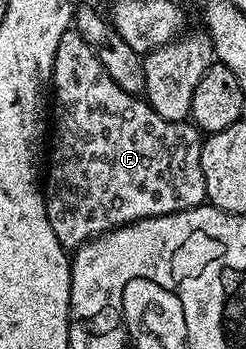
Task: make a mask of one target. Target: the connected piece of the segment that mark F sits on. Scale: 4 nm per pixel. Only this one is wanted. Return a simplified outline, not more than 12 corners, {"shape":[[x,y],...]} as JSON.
{"shape":[[73,28],[44,170],[67,252],[207,201],[204,138]]}

